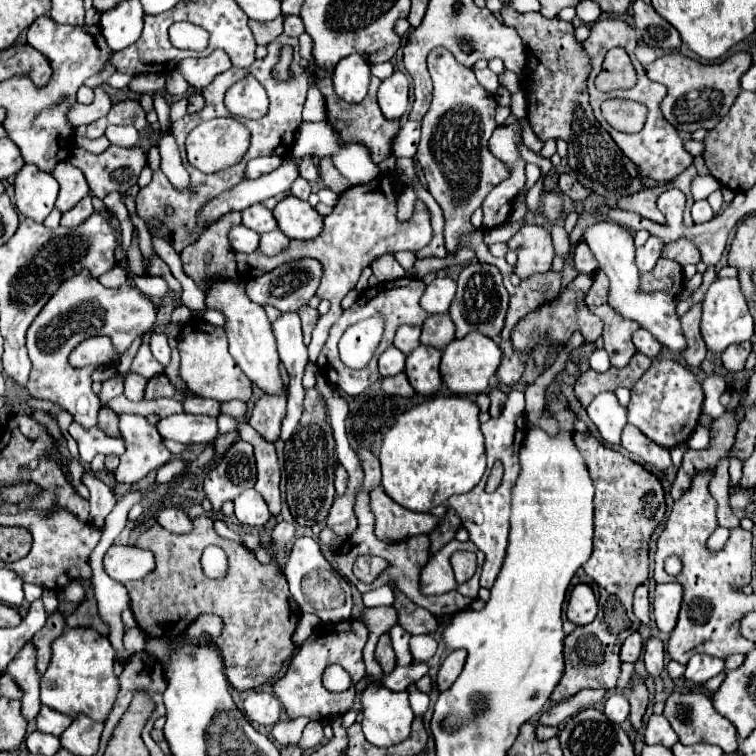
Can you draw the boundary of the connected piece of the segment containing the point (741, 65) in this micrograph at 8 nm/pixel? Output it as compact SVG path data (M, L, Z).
M677 52L663 54L651 66L647 66L647 76L653 82L667 86L667 96L661 102L661 112L669 124L677 130L697 130L697 128L715 128L719 120L729 112L737 94L741 92L739 80L749 70L751 56L747 52L737 52L721 64L701 64Z

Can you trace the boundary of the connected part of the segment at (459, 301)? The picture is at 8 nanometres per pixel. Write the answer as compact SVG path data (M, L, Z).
M481 262L469 264L467 268L461 270L457 278L457 294L449 308L449 316L455 324L455 338L463 338L473 330L489 338L495 338L503 328L507 306L509 306L509 294L503 286L501 272L491 264L481 264Z

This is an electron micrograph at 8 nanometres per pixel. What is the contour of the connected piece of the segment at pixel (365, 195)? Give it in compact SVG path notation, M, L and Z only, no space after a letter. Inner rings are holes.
M381 174L381 176L377 176L375 182L353 186L345 194L341 194L333 212L329 216L325 216L325 228L315 240L307 240L307 242L291 240L291 244L285 252L271 256L271 258L261 254L259 250L255 250L253 254L237 254L237 270L243 278L271 272L273 268L277 268L289 260L315 258L321 262L323 278L321 278L321 284L317 288L316 296L329 300L331 310L319 318L319 322L313 330L313 338L309 342L309 360L311 362L317 362L317 356L319 356L319 352L321 352L321 348L329 336L329 328L343 314L341 300L345 298L345 294L349 290L355 288L363 268L369 266L377 256L381 256L385 252L399 252L399 250L417 252L431 242L433 230L429 224L429 210L421 200L417 200L415 212L413 212L409 222L399 222L395 218L395 210L397 210L395 178L391 174ZM387 242L393 242L393 244L387 244Z

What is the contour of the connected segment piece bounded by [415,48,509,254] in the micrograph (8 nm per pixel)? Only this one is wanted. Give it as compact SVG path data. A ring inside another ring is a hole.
M435 48L427 58L427 66L441 66L441 82L433 82L433 102L423 118L421 142L415 156L423 166L431 196L445 214L445 248L453 254L461 244L461 236L483 230L475 228L469 218L481 206L491 188L509 176L509 168L487 148L487 140L497 128L497 102L475 80L473 70L457 64L453 54L445 48Z

